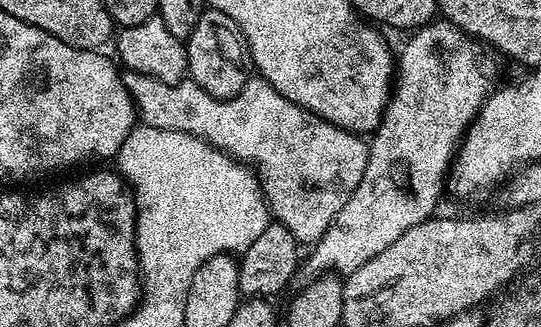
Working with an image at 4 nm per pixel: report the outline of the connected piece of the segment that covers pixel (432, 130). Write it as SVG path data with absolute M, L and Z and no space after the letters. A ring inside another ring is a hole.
M437 18L431 24L415 29L409 36L412 37L405 42L404 49L398 52L398 71L384 116L370 136L362 182L358 182L354 194L346 198L346 206L338 210L326 234L311 245L309 252L312 253L303 257L298 268L301 277L320 278L325 274L339 274L347 278L351 272L358 270L358 266L370 262L374 254L382 254L386 246L398 242L406 230L433 219L435 212L432 211L439 206L444 188L446 192L446 181L452 171L452 161L460 150L460 142L490 95L493 84L484 65L484 56L480 53L481 45L467 32L449 20Z

